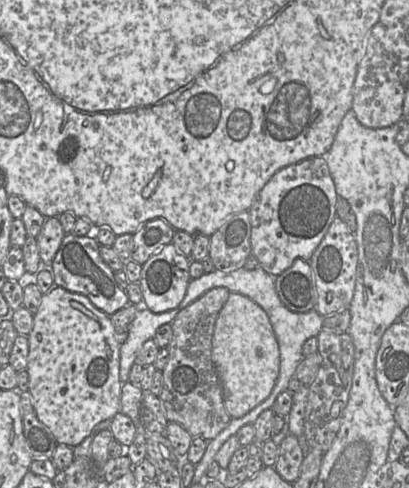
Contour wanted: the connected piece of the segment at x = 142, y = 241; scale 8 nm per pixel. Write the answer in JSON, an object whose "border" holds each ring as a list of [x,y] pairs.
{"border":[[[163,219],[146,221],[133,233],[131,260],[144,264],[164,245],[172,243],[175,229]]]}

